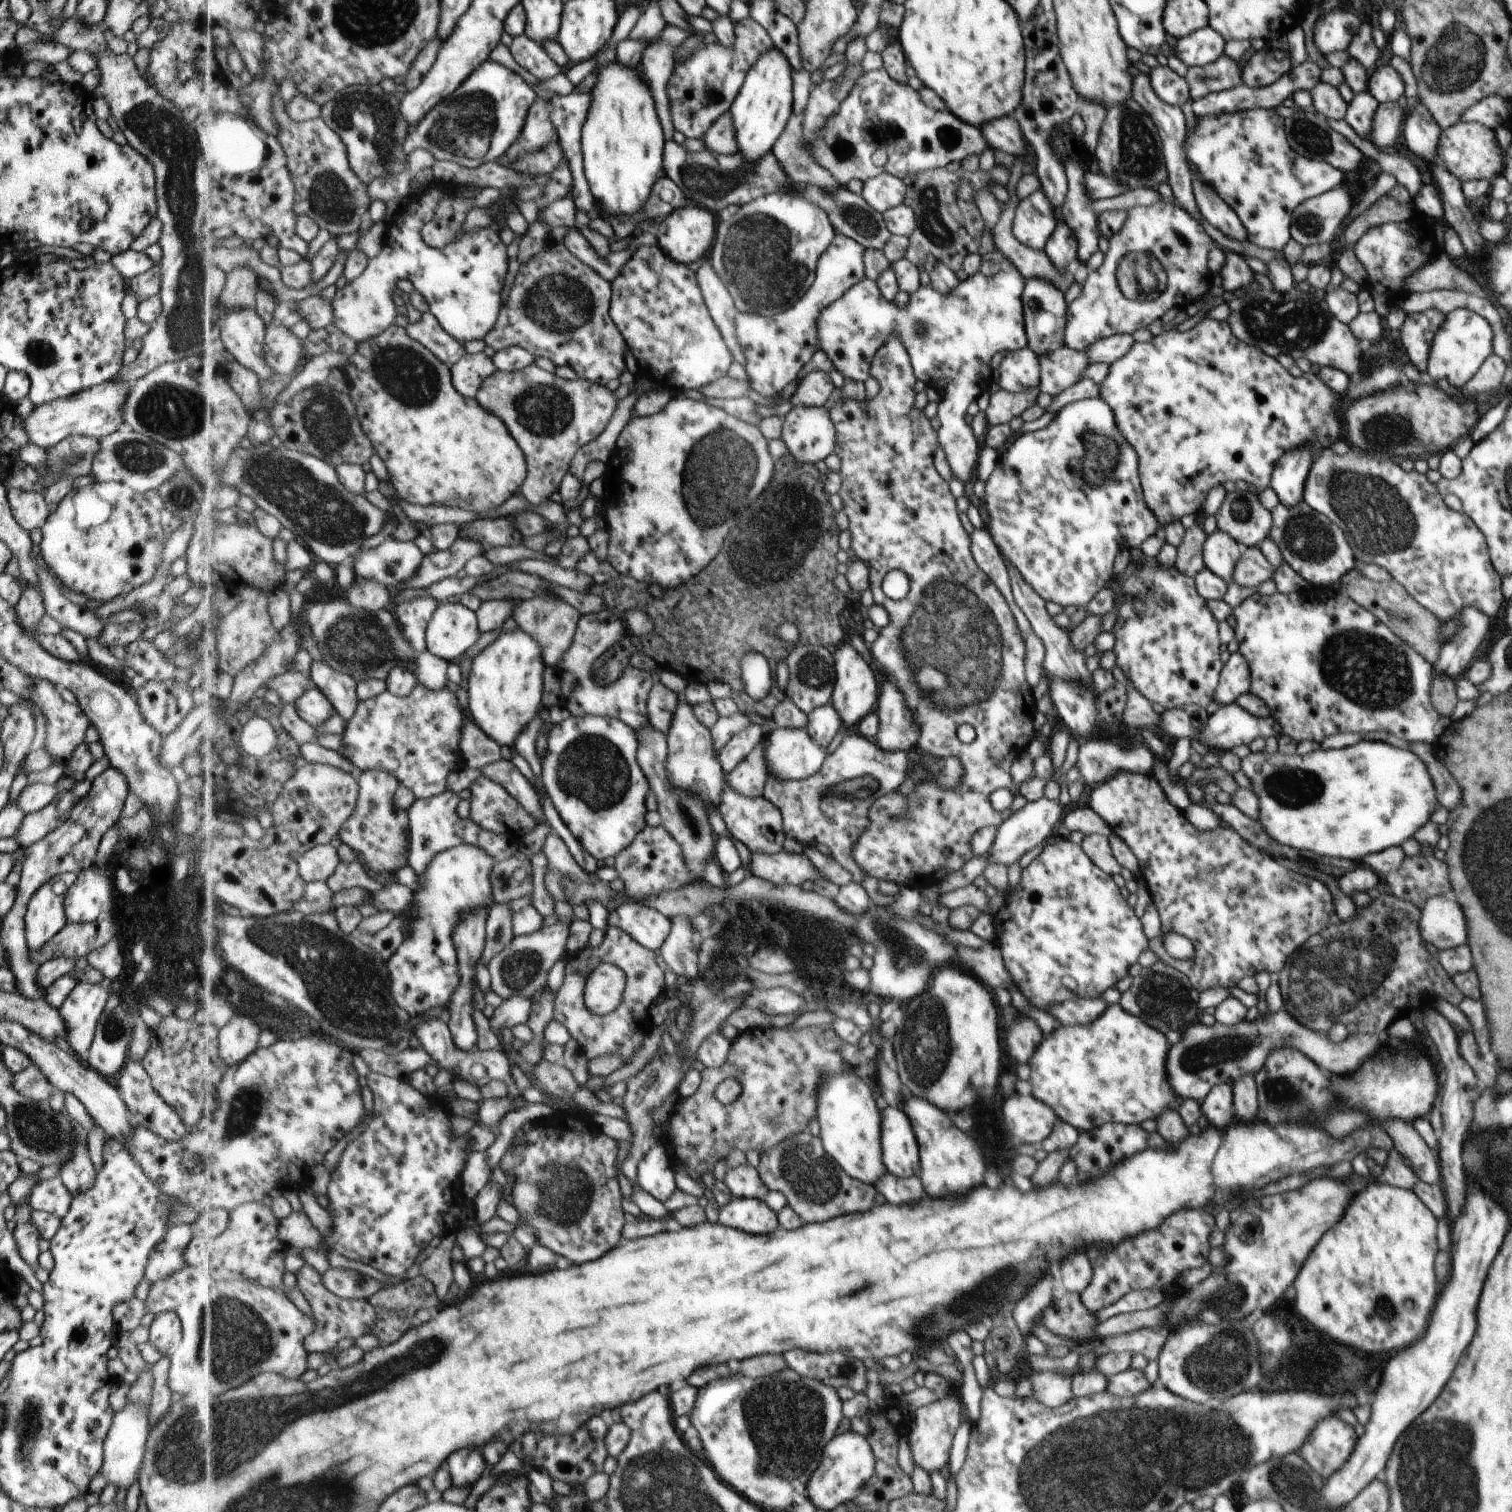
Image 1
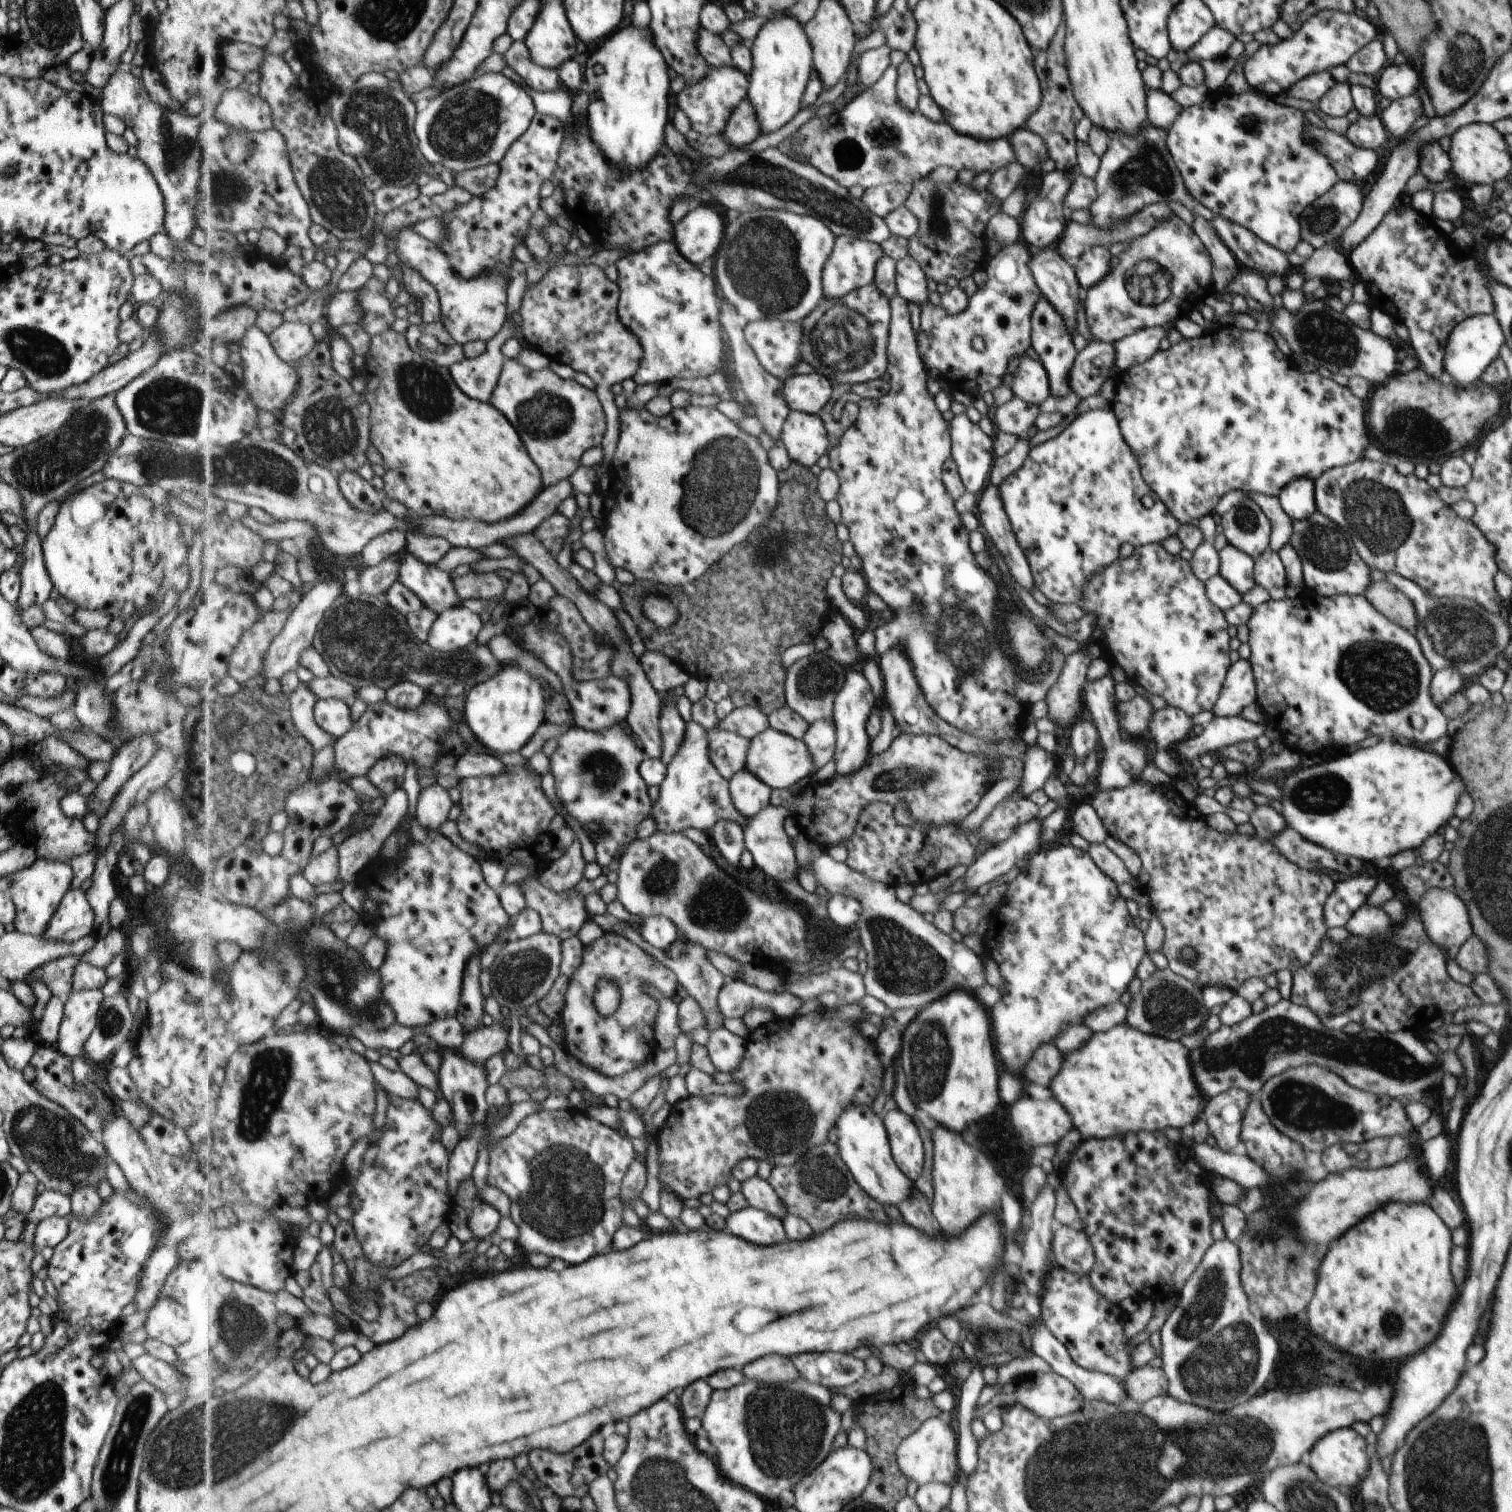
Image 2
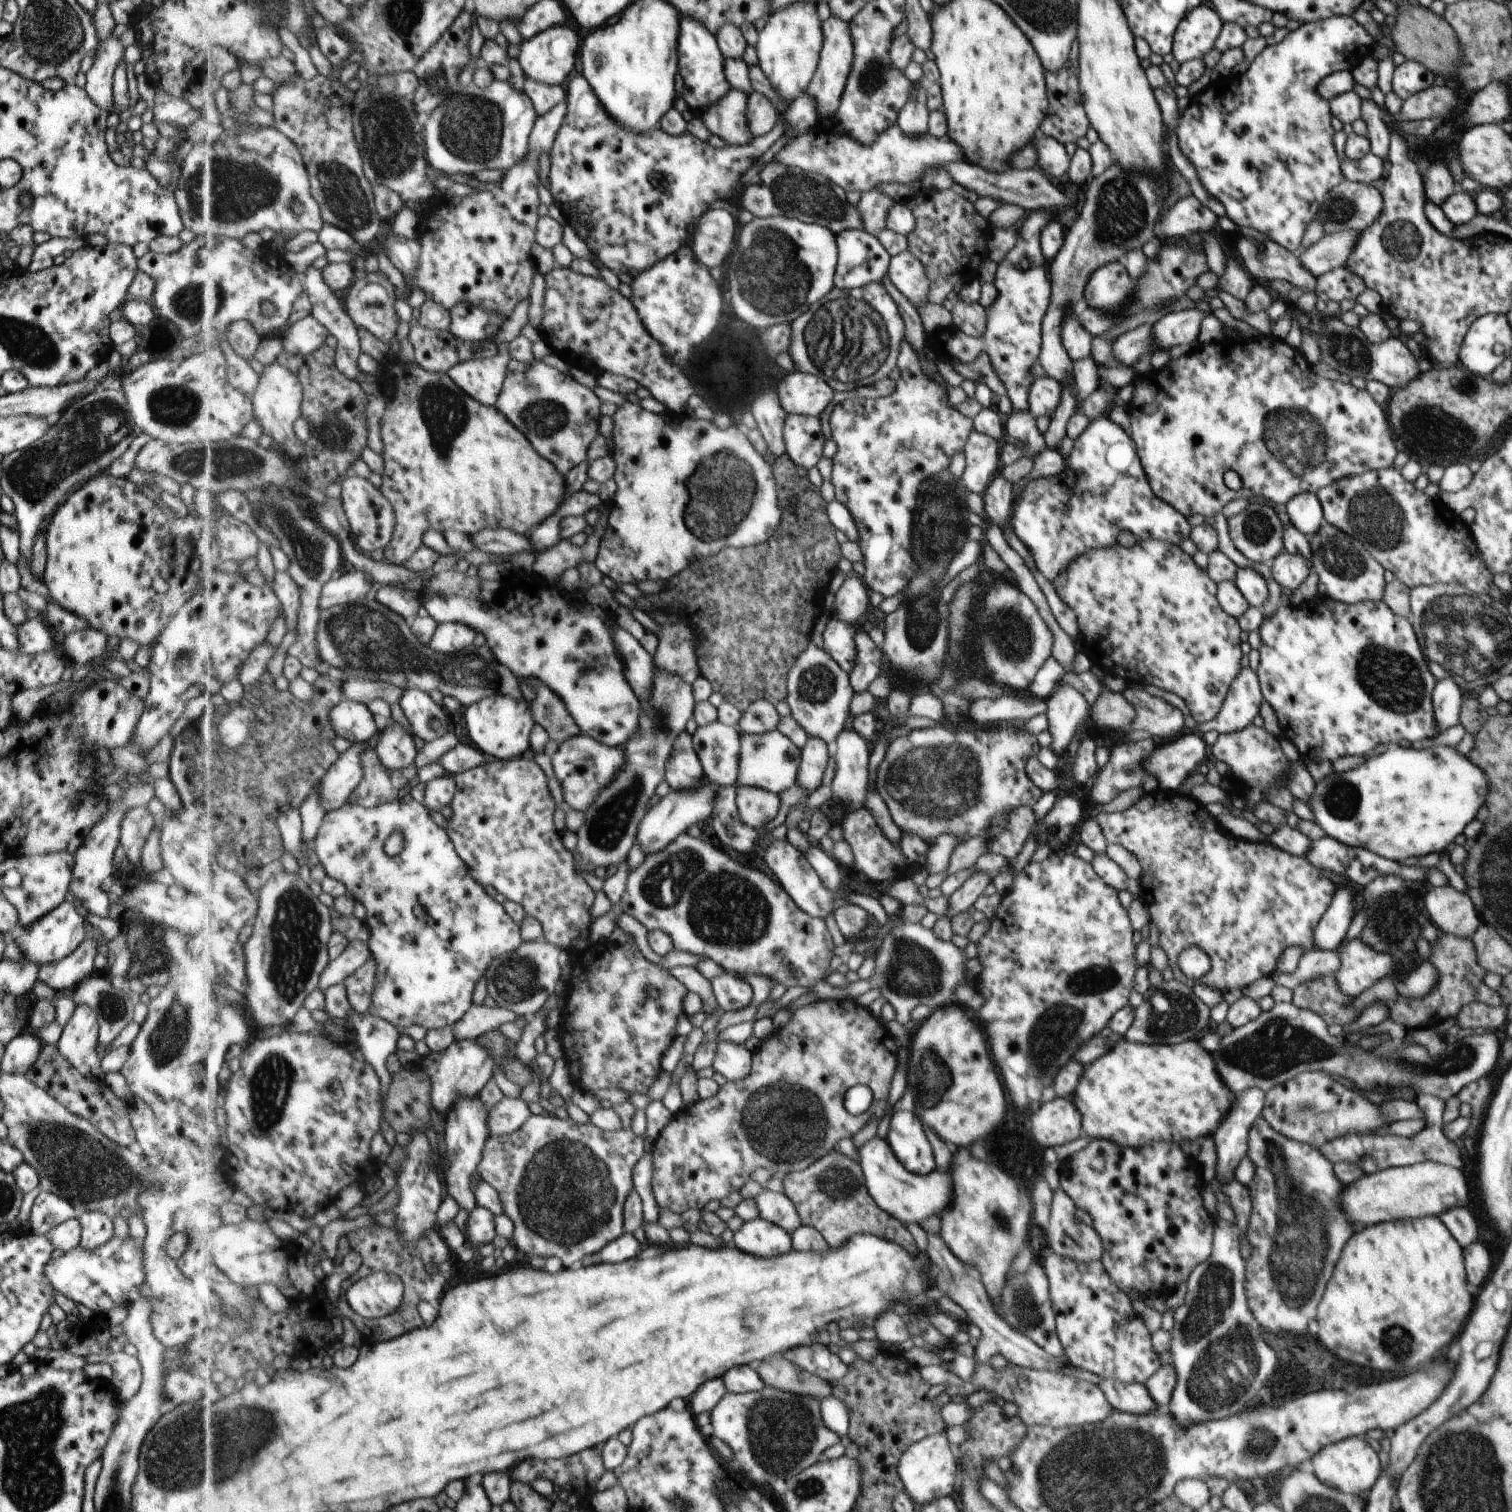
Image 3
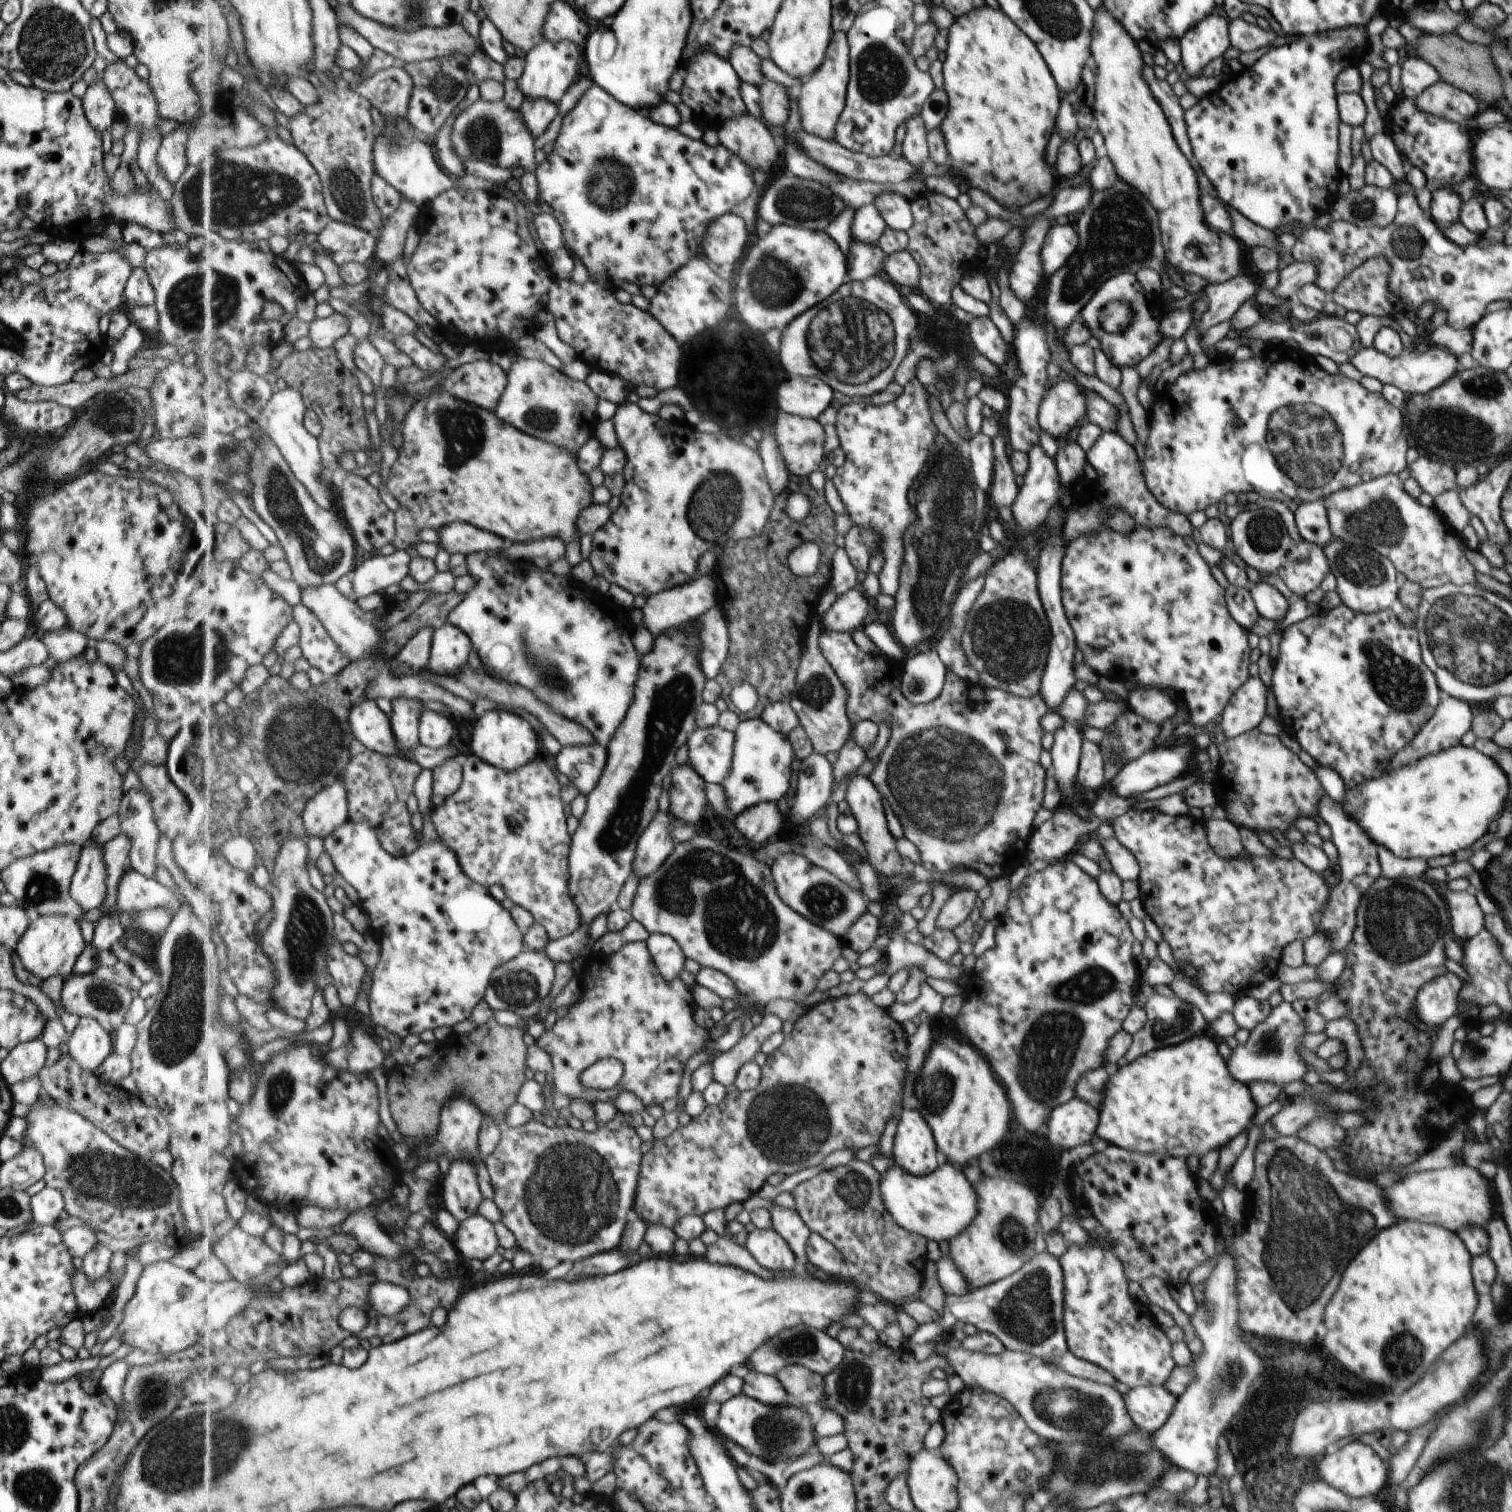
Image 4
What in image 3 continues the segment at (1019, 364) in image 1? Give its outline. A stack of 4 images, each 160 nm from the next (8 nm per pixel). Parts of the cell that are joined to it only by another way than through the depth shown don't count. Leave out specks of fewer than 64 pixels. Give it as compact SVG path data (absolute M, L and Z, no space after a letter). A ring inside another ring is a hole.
M1051 377L1036 378L1033 379L1031 386L1029 387L1027 393L1028 402L1028 413L1034 418L1039 418L1039 416L1045 416L1047 414L1049 418L1054 414L1054 411L1058 408L1060 404L1060 395L1062 394L1062 386L1059 382Z

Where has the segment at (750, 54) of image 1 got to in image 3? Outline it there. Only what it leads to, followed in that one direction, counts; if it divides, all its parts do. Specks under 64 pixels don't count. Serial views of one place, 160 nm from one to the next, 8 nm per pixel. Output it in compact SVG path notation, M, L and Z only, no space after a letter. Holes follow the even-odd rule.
M732 88L723 101L703 111L700 118L707 129L727 145L747 146L755 140L750 129L748 106L747 94Z

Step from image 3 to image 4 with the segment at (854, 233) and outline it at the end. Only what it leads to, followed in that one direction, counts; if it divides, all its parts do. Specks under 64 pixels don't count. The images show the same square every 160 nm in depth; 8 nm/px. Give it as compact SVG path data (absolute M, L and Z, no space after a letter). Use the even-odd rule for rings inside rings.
M853 241L850 254L848 277L851 281L864 281L870 276L877 275L882 270L882 262L886 254L875 244Z

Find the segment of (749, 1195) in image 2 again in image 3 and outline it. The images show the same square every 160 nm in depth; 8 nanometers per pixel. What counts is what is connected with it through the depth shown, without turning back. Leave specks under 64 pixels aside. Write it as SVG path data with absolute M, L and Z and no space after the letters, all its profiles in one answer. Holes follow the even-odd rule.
M764 1189L755 1199L760 1217L783 1227L791 1236L804 1225L795 1203L785 1193Z

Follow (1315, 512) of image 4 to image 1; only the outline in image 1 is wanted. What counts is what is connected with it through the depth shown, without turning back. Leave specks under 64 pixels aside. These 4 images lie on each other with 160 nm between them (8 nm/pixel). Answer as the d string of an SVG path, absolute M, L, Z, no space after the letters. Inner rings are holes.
M1300 447L1295 451L1284 451L1282 458L1274 465L1269 487L1283 506L1294 507L1302 502L1312 459L1311 450Z

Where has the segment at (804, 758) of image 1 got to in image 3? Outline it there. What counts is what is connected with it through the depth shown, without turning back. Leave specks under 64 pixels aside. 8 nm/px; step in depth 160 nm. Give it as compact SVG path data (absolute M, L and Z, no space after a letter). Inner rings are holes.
M778 728L764 733L739 732L742 736L739 787L755 787L772 793L785 792L798 784L798 770L802 764L802 750Z

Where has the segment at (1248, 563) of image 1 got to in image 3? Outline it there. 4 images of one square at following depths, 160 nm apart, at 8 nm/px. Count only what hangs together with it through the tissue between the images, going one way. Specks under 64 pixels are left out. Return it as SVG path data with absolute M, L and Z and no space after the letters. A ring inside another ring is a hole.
M1283 551L1283 554L1278 554L1269 564L1275 582L1289 590L1297 588L1309 574L1307 559L1300 554L1289 554Z

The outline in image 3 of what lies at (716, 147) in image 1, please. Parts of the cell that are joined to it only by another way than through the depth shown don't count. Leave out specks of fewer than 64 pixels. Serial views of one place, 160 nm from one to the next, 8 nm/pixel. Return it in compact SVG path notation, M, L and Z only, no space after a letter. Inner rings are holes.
M754 90L749 94L748 102L748 117L754 138L765 136L776 128L781 118L780 112L767 95Z

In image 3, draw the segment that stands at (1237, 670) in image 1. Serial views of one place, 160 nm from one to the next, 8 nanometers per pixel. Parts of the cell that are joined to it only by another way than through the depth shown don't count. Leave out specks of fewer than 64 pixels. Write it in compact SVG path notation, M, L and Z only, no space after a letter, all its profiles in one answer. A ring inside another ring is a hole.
M1243 668L1232 682L1217 716L1199 723L1192 732L1202 734L1215 730L1221 734L1245 729L1259 714L1263 700L1258 675L1249 668Z

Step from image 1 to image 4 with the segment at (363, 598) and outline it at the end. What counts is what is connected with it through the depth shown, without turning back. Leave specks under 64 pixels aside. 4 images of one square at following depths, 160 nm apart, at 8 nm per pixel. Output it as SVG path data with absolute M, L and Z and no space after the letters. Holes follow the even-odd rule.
M444 391L439 393L431 392L426 399L421 397L421 400L406 417L402 427L404 428L404 445L398 450L397 460L392 466L391 475L385 486L386 490L399 502L399 508L396 511L396 537L393 542L395 550L408 552L408 548L413 543L420 541L419 530L421 528L431 528L438 531L442 526L450 525L454 522L474 524L483 530L503 537L511 544L530 543L555 537L564 540L566 543L573 542L573 540L579 542L581 536L578 521L583 512L594 504L593 491L595 489L591 486L587 473L580 467L577 455L569 449L528 435L522 430L515 428L511 423L506 423L503 419L500 419L493 411L459 400L449 392L445 393Z

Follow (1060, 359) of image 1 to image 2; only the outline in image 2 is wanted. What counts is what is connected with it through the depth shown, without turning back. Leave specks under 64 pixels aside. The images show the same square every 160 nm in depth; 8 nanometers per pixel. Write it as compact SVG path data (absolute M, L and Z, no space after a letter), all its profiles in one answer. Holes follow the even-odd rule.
M1091 342L1075 354L1069 372L1069 390L1079 398L1108 394L1113 360L1111 343Z

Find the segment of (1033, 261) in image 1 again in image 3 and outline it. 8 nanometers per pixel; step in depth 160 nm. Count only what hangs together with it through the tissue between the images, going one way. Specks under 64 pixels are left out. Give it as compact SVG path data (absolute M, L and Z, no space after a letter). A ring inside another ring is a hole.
M1073 308L1060 325L1060 338L1071 360L1090 356L1092 336L1078 323Z

